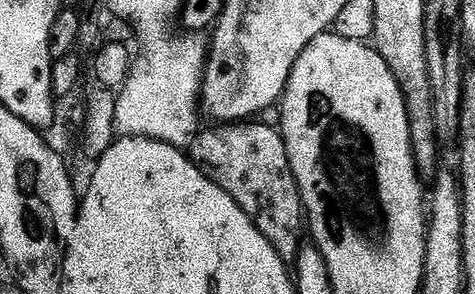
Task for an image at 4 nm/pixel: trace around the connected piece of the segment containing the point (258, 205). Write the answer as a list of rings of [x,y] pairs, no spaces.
[[[224,121],[198,132],[190,158],[252,219],[253,226],[269,240],[280,258],[292,261],[298,254],[296,223],[302,215],[302,204],[288,169],[284,138],[275,126],[256,122],[260,121]]]

